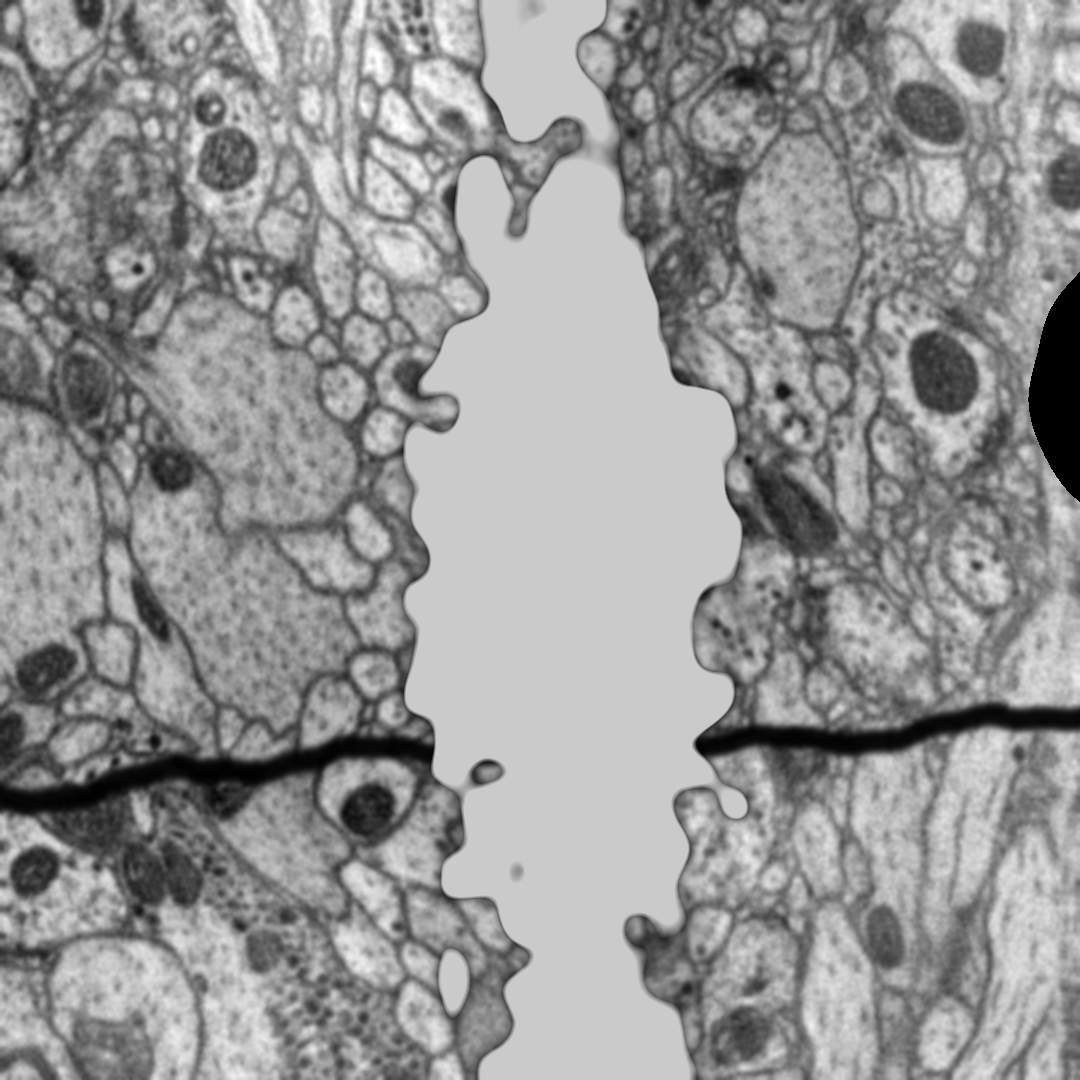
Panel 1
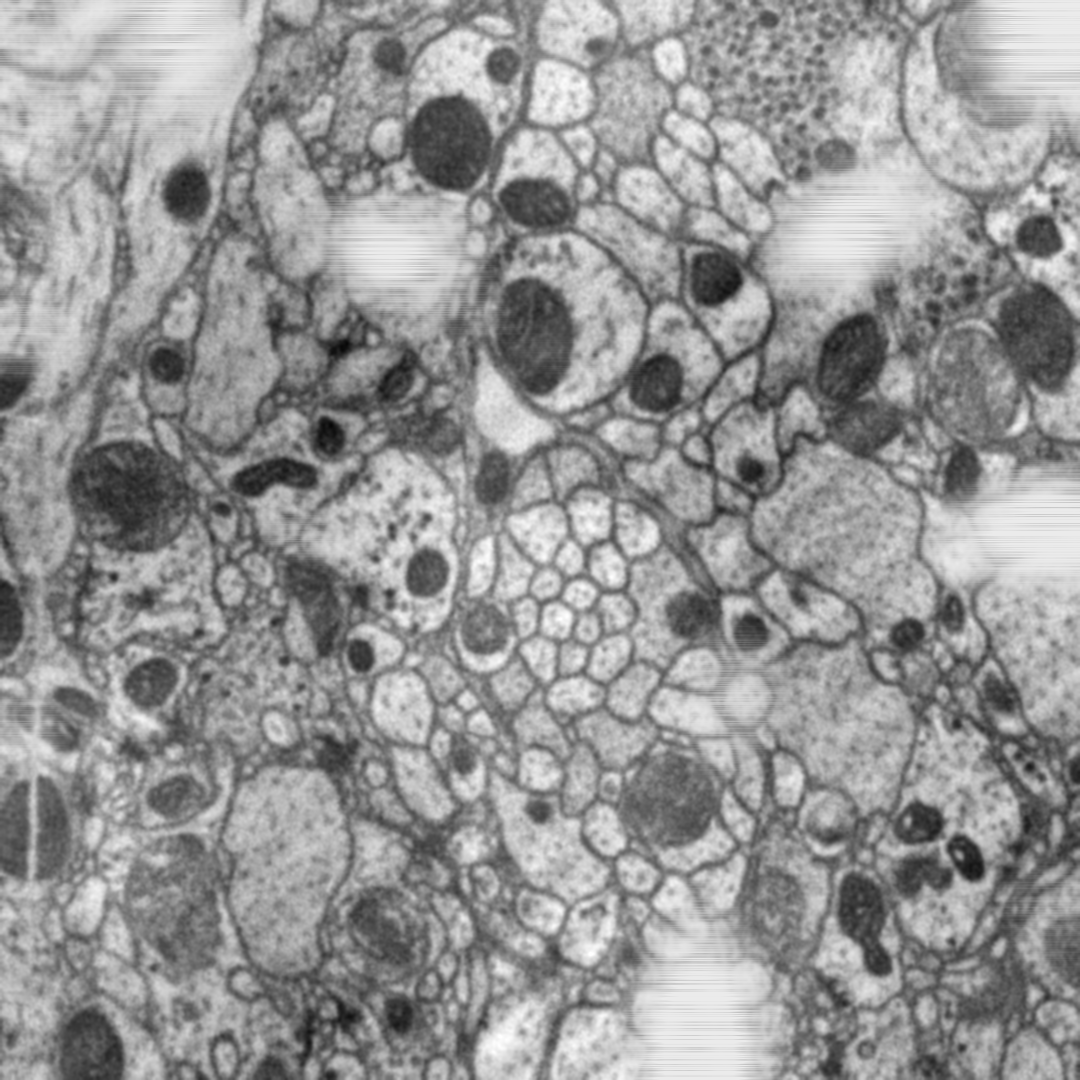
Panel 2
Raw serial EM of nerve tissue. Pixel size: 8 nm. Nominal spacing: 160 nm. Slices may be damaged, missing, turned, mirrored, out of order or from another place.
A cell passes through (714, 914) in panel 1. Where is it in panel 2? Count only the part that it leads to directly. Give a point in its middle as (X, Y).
(387, 137)

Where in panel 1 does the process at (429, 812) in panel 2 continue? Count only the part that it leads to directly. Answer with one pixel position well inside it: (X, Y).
(722, 376)

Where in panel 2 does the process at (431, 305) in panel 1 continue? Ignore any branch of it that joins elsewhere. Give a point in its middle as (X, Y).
(616, 743)

